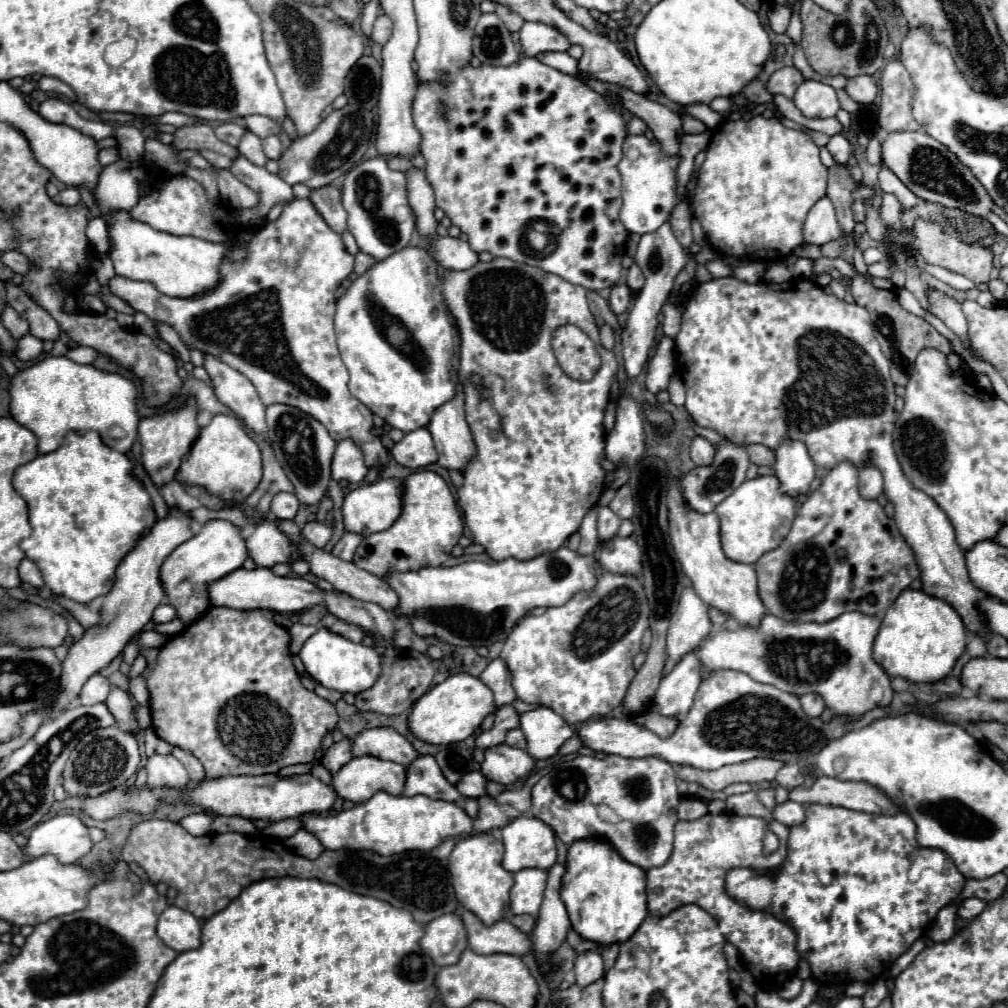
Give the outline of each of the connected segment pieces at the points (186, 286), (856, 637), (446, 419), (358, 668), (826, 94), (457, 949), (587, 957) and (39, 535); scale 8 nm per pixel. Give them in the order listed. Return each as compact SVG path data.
M116 212L112 216L110 236L116 242L116 248L110 254L116 274L130 280L146 280L158 292L172 298L194 298L216 288L220 280L222 256L230 248L226 244L214 244L192 236L158 232L148 224L132 220L128 212Z
M844 612L842 616L826 622L826 624L814 624L814 622L800 622L800 620L784 620L776 616L764 616L758 628L740 626L736 630L716 630L712 632L700 646L698 658L708 670L738 670L748 674L756 682L772 684L784 692L792 692L796 696L800 694L820 694L834 710L834 714L846 714L852 718L862 716L864 712L888 706L892 702L894 690L890 688L890 676L874 662L872 658L872 644L878 634L882 620L880 616L866 616L862 612Z
M458 388L458 394L452 402L444 404L434 412L428 430L434 438L434 446L438 450L438 464L442 468L462 472L476 456L472 432L464 420L462 388Z
M318 628L316 634L312 634L302 650L298 652L300 660L304 662L308 674L320 682L326 688L338 690L338 692L352 692L358 694L362 690L372 688L372 684L376 682L376 678L380 676L380 656L376 652L376 648L366 646L366 644L356 644L352 640L346 640L344 636L338 636L334 632L330 632L328 628Z
M804 80L794 94L794 104L808 118L830 118L840 110L836 90L816 80Z
M450 914L432 920L424 928L420 946L440 968L456 964L460 954L468 946L468 936L462 918L458 914Z
M600 952L578 954L576 964L574 964L574 972L576 972L576 984L582 988L596 982L598 978L602 978L604 976L604 962L602 962Z
M70 432L58 450L38 454L34 460L22 464L14 472L14 488L28 502L32 526L32 536L22 540L20 548L34 564L38 564L44 584L54 594L62 594L80 604L88 604L110 592L120 560L156 522L150 494L134 476L134 464L126 454L104 446L98 432Z

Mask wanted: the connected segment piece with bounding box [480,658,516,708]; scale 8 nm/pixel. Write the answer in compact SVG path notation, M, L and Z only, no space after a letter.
M494 658L492 662L488 662L486 670L480 674L480 680L494 692L496 708L512 704L516 700L516 692L512 688L512 676L502 658Z

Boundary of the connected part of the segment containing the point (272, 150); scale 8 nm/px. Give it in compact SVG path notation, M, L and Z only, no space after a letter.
M268 136L262 140L262 148L264 148L264 154L272 160L278 160L280 154L282 154L282 144L278 140L278 136Z

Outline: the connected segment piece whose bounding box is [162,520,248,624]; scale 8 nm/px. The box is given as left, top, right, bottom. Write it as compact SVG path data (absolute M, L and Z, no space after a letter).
M208 520L196 536L182 542L162 566L162 582L170 604L178 612L178 618L182 618L184 624L192 624L196 618L200 618L210 606L206 586L234 572L234 568L240 568L246 558L248 552L244 534L238 526L234 526L228 520Z

